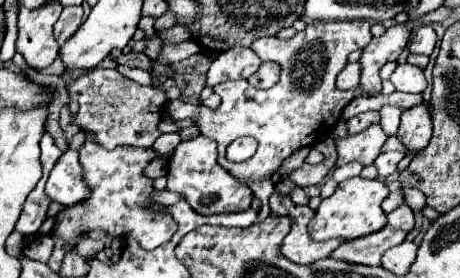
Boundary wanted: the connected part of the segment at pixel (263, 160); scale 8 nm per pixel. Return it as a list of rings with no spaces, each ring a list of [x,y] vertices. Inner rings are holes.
[[[364,19],[354,21],[316,21],[308,23],[304,31],[296,33],[290,39],[278,37],[258,37],[250,49],[262,61],[274,61],[282,67],[280,79],[270,89],[256,89],[248,81],[228,81],[214,85],[214,93],[222,97],[222,105],[216,111],[206,107],[196,107],[180,99],[168,101],[166,111],[174,121],[196,117],[200,133],[212,137],[218,143],[218,163],[232,173],[238,181],[246,179],[264,179],[274,173],[286,157],[290,157],[300,147],[320,141],[320,137],[330,135],[334,125],[340,121],[342,109],[356,97],[368,97],[362,89],[340,91],[336,89],[336,77],[346,67],[348,55],[372,39],[370,23]],[[250,135],[258,141],[258,151],[240,163],[226,159],[226,147],[242,137]]]

